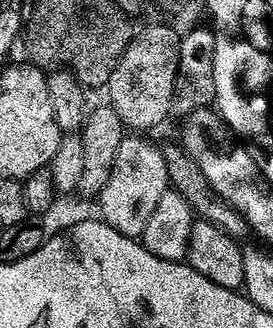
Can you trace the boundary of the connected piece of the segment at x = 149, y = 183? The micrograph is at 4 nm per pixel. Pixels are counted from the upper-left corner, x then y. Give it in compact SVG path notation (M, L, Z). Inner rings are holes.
M126 136L118 146L118 154L115 157L114 166L111 169L110 178L106 181L106 186L102 188L98 195L100 202L99 217L110 228L122 232L128 238L139 239L143 235L146 224L150 220L150 212L158 208L158 200L162 200L164 193L170 189L168 181L168 165L164 159L163 149L152 142L147 142L144 136Z

